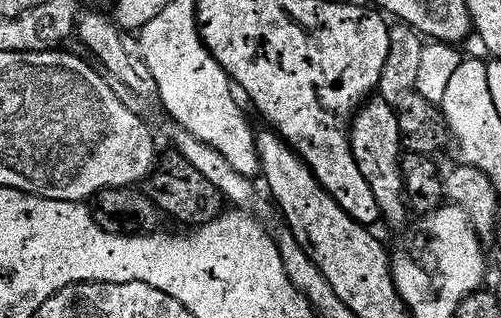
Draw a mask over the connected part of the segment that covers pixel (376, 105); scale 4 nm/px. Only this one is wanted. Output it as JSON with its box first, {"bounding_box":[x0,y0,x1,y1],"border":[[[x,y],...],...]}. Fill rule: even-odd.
{"bounding_box":[348,97,410,223],"border":[[[379,97],[365,99],[351,116],[348,140],[354,153],[354,165],[358,165],[358,173],[366,177],[366,185],[370,185],[374,201],[378,201],[383,222],[400,223],[409,217],[410,211],[406,206],[404,194],[404,178],[400,172],[402,144],[395,106]]]}

